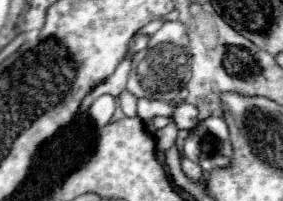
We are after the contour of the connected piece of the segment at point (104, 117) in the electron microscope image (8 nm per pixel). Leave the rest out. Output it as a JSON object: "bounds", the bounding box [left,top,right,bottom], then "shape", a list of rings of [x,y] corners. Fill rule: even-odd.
{"bounds":[88,94,116,128],"shape":[[[104,94],[104,96],[96,98],[96,102],[90,106],[88,114],[90,114],[90,118],[94,120],[94,124],[96,124],[98,128],[102,128],[102,126],[106,126],[106,124],[110,122],[110,118],[112,118],[112,114],[114,114],[114,106],[116,106],[114,96]]]}

